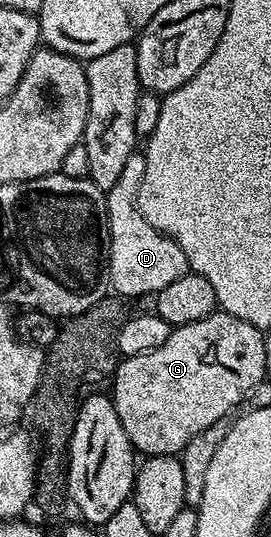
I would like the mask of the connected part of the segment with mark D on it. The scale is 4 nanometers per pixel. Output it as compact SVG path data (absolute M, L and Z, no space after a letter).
M136 153L125 161L121 178L113 184L113 189L105 192L107 197L107 220L111 234L111 256L109 273L110 290L116 296L148 295L154 296L165 285L177 281L177 277L189 274L187 258L175 239L158 231L149 221L145 221L139 210L139 190L145 177L145 154Z

